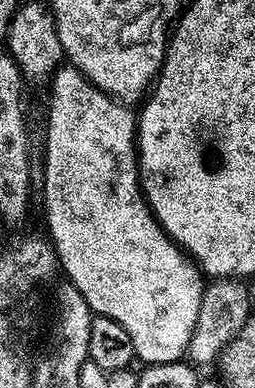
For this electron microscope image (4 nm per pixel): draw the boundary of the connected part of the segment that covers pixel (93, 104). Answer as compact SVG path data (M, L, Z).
M67 63L64 64L64 69L54 70L53 76L50 78L49 86L51 85L51 102L47 105L47 154L43 157L43 205L47 208L47 229L46 232L49 234L49 240L52 245L55 246L55 255L58 264L67 272L65 275L66 280L75 285L77 291L85 297L85 302L88 303L88 307L91 308L92 314L98 315L100 317L108 317L113 319L117 323L121 323L121 327L125 327L125 331L129 334L129 339L133 339L133 351L135 352L136 358L147 365L164 365L170 361L178 361L180 358L186 354L189 343L193 339L195 334L195 328L197 327L197 315L201 311L201 303L203 302L203 291L205 288L205 277L201 272L198 265L175 244L174 241L168 237L167 232L160 227L159 222L156 221L155 216L151 214L151 208L147 206L147 202L143 196L143 190L139 183L139 163L137 160L137 117L134 112L130 113L128 106L126 104L120 103L118 100L112 99L107 96L107 94L102 93L94 83L87 78L85 74L80 71L80 69L75 68L74 65Z

